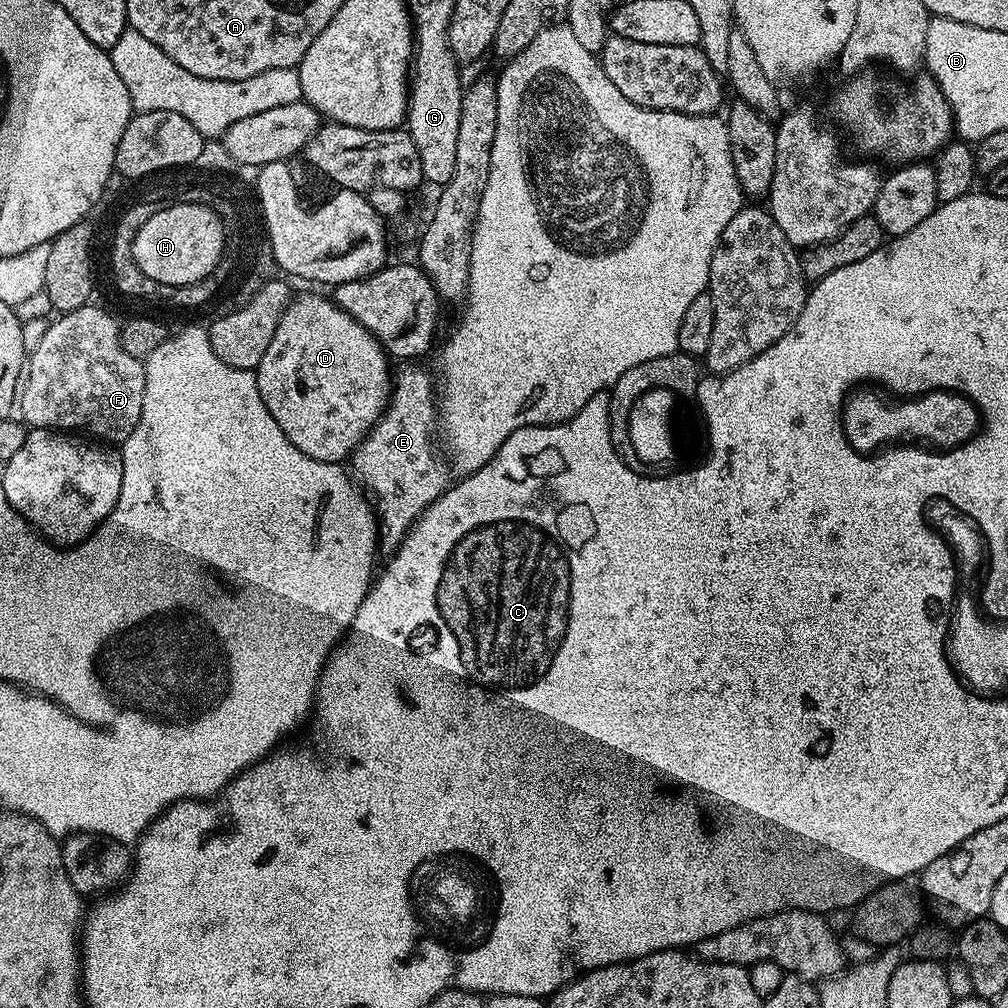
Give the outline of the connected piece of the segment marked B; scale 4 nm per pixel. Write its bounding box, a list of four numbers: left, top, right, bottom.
[926,16,1004,142]

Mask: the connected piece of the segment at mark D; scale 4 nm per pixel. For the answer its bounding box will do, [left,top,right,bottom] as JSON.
[254,295,394,464]

